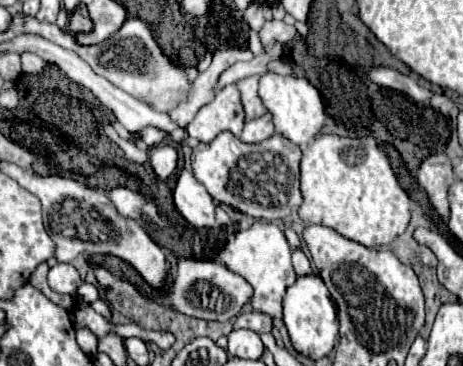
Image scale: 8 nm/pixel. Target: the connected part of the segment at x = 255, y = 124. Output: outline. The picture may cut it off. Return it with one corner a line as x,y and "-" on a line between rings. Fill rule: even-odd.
265,113
265,115
261,115
257,119
251,119
251,121
245,123
241,139
245,143
259,143
261,139
267,139
273,133
275,133
273,115

